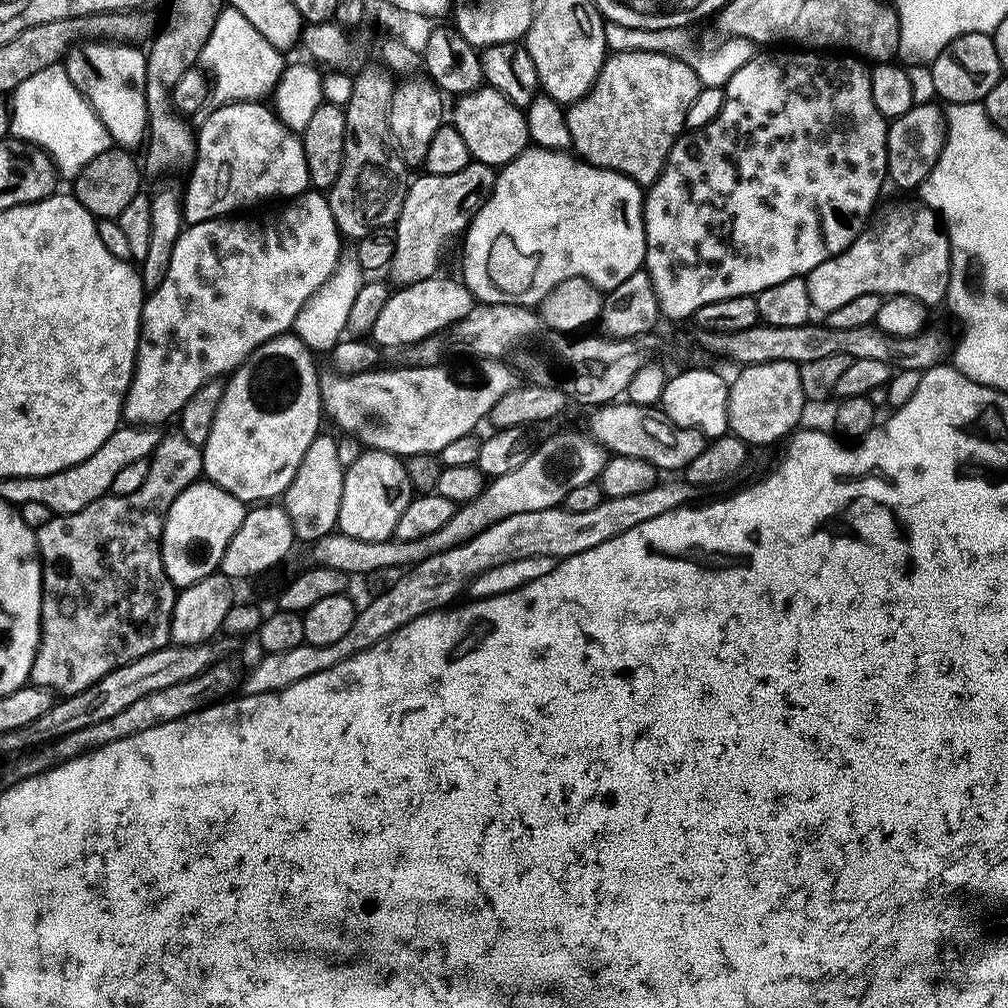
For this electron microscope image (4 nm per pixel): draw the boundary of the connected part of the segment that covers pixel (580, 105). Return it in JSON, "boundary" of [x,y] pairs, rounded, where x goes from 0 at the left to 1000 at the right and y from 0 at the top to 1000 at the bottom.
{"boundary":[[[612,52],[604,55],[600,59],[589,85],[579,95],[578,99],[563,104],[563,116],[562,117],[562,125],[565,125],[565,137],[567,138],[567,147],[570,154],[576,159],[582,159],[590,167],[600,167],[606,171],[615,171],[621,177],[629,180],[630,183],[645,185],[657,173],[669,141],[680,130],[681,113],[685,109],[685,105],[688,105],[688,97],[692,97],[695,86],[696,84],[690,70],[683,64],[682,59],[676,58],[674,55],[662,56],[660,52]]]}

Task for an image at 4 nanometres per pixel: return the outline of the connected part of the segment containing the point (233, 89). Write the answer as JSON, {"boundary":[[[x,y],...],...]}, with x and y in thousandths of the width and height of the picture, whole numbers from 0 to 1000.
{"boundary":[[[221,7],[196,59],[201,70],[212,74],[207,90],[209,104],[218,106],[222,103],[249,102],[263,98],[264,94],[267,96],[284,66],[280,56],[281,53],[265,42],[235,8]]]}

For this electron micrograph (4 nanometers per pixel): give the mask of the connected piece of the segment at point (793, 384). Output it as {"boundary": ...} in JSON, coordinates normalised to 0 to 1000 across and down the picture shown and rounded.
{"boundary":[[[756,359],[735,364],[733,368],[730,374],[725,374],[722,386],[722,423],[725,432],[743,442],[766,440],[774,436],[777,438],[793,422],[790,420],[800,404],[794,362],[788,359]]]}

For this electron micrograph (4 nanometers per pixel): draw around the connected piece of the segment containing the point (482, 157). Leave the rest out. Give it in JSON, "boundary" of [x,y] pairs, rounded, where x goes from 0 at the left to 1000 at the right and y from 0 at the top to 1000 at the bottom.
{"boundary":[[[477,85],[455,96],[451,102],[452,109],[449,113],[447,110],[446,119],[452,124],[454,133],[458,133],[471,162],[499,165],[526,146],[523,114],[494,89]]]}

